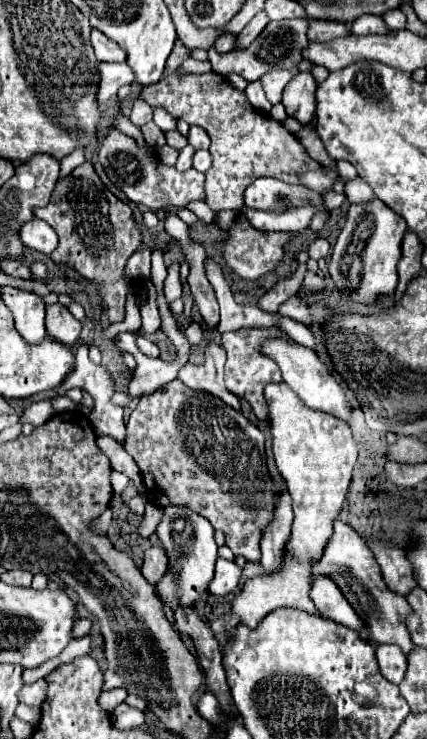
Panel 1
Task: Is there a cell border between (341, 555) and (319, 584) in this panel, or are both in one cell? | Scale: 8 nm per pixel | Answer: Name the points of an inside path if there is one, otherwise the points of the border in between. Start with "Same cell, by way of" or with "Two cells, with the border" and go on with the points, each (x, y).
Two cells, with the border (313, 579), (319, 577), (331, 578), (331, 581), (338, 586), (340, 592), (344, 594), (346, 600), (350, 602), (352, 608), (362, 619)

